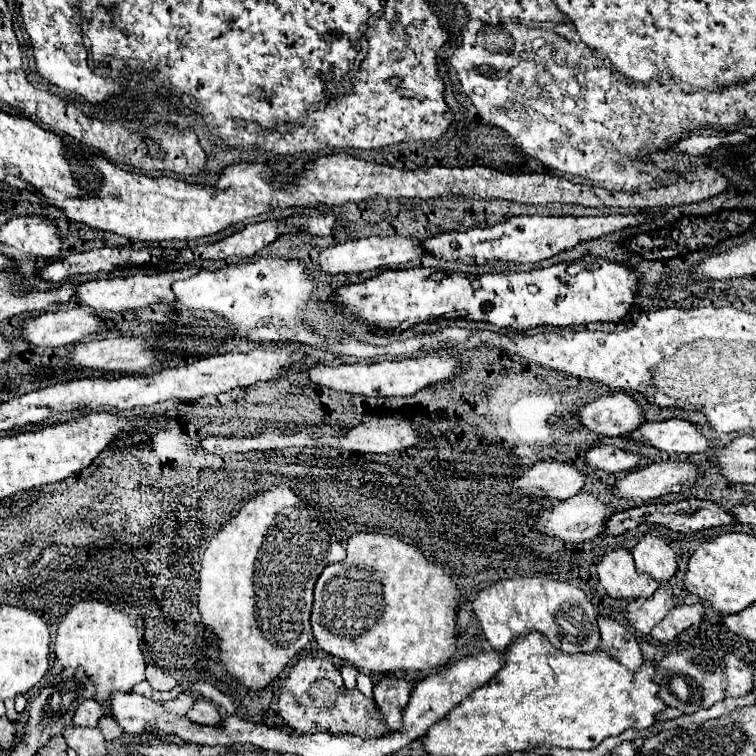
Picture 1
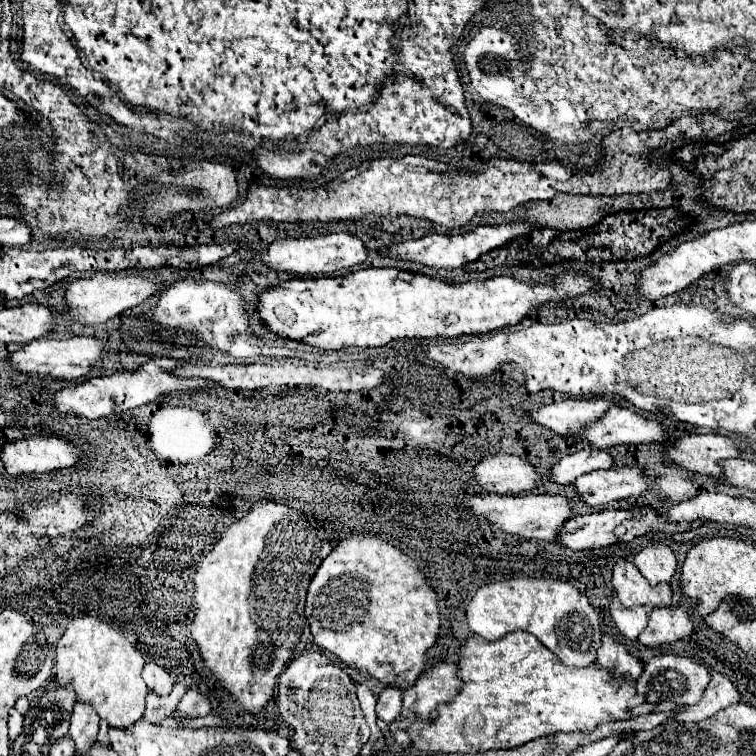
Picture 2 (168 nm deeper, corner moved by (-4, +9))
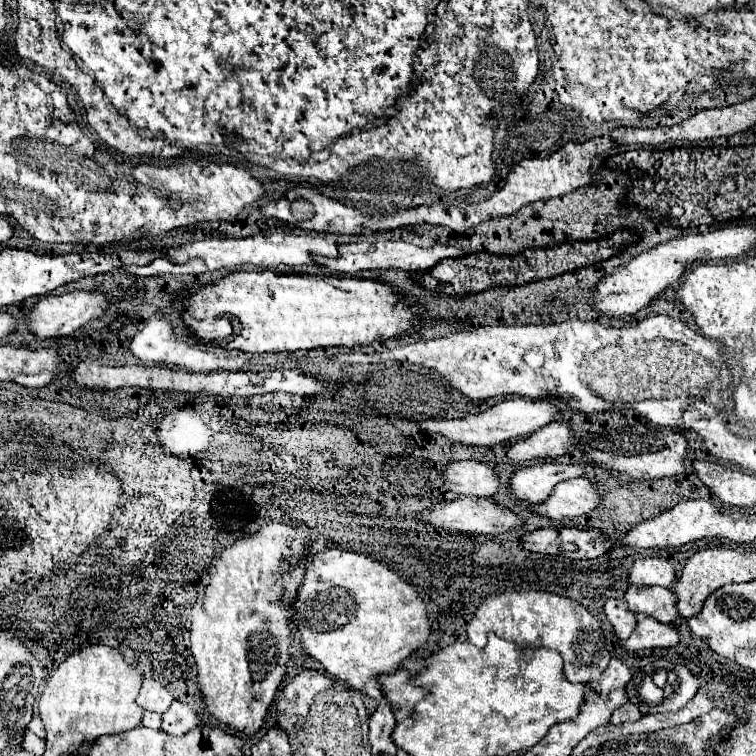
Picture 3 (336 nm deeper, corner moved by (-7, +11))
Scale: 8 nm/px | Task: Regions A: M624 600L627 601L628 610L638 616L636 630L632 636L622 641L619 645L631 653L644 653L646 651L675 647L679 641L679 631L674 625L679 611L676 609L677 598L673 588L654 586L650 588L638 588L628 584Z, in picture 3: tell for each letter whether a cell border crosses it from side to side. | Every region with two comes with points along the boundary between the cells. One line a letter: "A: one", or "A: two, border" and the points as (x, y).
A: two, border (638, 617), (640, 615), (652, 616), (660, 623), (673, 625)

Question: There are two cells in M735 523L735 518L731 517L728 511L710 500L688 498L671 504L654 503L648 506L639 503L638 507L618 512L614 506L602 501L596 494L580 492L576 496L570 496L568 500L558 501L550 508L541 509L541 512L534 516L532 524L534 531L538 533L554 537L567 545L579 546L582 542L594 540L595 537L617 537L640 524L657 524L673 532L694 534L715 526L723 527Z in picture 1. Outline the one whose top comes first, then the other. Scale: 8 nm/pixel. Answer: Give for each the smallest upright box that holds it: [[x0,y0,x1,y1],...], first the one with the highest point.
[[532,492,615,546],[600,498,735,537]]

